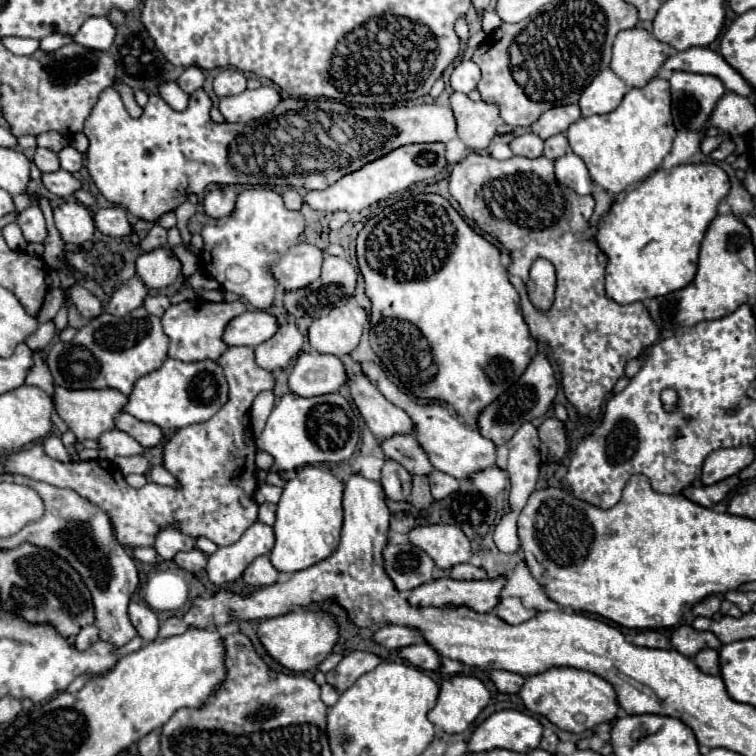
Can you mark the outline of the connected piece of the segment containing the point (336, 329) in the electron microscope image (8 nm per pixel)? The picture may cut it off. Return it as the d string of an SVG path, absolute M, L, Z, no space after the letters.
M358 304L338 306L312 322L308 328L310 346L320 354L346 356L358 346L366 322L368 314Z

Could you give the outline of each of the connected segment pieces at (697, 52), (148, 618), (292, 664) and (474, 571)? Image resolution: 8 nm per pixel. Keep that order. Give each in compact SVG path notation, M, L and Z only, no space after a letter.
M688 48L682 52L672 54L664 66L664 70L684 70L684 72L696 72L696 74L714 74L718 76L726 90L732 90L740 96L754 96L750 84L716 52L710 48Z
M130 602L128 614L130 614L130 620L132 620L138 636L144 642L156 640L158 630L160 630L160 622L158 622L158 616L152 608L148 608L144 602Z
M292 610L290 614L262 620L258 626L258 638L266 652L284 668L292 672L304 672L316 668L334 648L338 640L338 630L332 620L324 618L316 612L306 610Z
M456 564L450 570L450 578L454 578L454 580L478 580L478 578L486 578L486 572L474 564Z

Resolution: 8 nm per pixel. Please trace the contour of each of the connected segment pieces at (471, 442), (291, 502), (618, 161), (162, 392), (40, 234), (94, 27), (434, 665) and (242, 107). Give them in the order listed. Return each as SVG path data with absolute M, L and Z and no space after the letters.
M362 362L362 372L370 378L370 382L374 382L374 386L378 386L378 390L398 408L406 410L406 414L412 418L414 424L414 438L420 444L420 448L426 452L430 464L440 470L446 472L458 480L468 478L468 474L476 472L476 470L484 470L494 466L494 456L496 456L496 446L494 442L490 442L488 438L480 436L476 428L466 428L462 426L450 412L446 406L438 404L438 402L418 402L414 400L410 394L406 394L404 390L400 390L382 370L382 366L378 366L376 362Z
M304 466L284 484L276 512L276 544L270 562L280 572L298 572L328 558L340 544L342 528L342 492L344 484L330 472L318 466Z
M654 76L646 86L630 88L616 110L612 110L608 116L596 114L580 118L568 128L566 136L572 152L584 160L592 180L600 188L618 194L628 186L638 184L662 164L676 136L670 114L668 80Z
M166 358L166 362L158 370L144 374L136 380L134 390L128 396L128 404L124 406L124 412L132 414L142 422L156 424L162 430L178 430L212 418L226 402L226 396L228 386L222 368L214 360L186 364L180 360Z
M30 206L26 210L22 210L16 218L16 222L20 224L24 238L28 242L40 242L44 244L48 238L48 230L46 230L46 222L42 216L42 210L38 206Z
M98 16L98 18L88 18L82 28L78 30L78 34L74 36L74 42L92 50L108 50L112 46L116 28L108 22L106 16Z
M426 642L400 648L400 650L396 650L396 654L398 654L400 658L408 660L412 666L422 668L422 670L438 670L438 666L440 666L440 656L438 656L438 652L432 650Z
M262 86L258 90L244 90L238 96L222 98L218 106L226 122L250 122L270 114L280 100L280 94L272 86Z

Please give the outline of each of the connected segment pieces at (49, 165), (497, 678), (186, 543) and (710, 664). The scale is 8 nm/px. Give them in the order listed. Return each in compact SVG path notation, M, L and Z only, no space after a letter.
M36 148L34 164L40 168L40 172L54 172L54 170L60 168L60 162L58 162L56 152L52 152L48 148Z
M492 670L490 672L490 678L494 680L496 688L500 692L506 692L506 694L518 694L520 688L524 686L526 678L520 676L520 674L514 674L514 672L504 672L504 670Z
M170 526L170 528L164 528L164 530L158 532L154 548L156 548L156 552L158 552L160 558L172 560L178 552L192 550L194 548L194 540Z
M704 648L692 660L704 674L718 674L718 652L716 650Z

